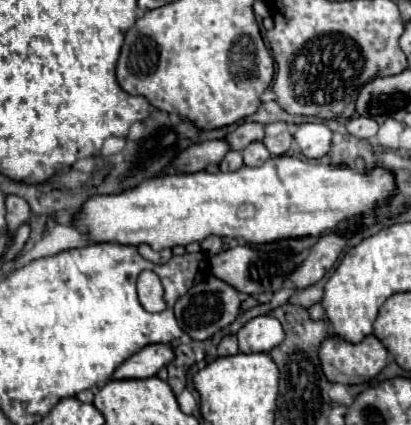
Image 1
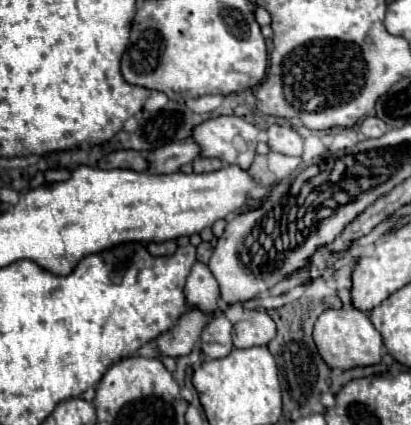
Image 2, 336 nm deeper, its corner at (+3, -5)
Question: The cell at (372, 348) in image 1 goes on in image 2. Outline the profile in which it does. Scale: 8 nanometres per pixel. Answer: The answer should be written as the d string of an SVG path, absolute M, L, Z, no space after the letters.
M339 308L339 310L327 310L323 312L313 328L313 340L317 344L319 356L329 368L339 370L351 370L357 366L373 366L381 362L381 334L371 324L369 316L355 310L355 308Z

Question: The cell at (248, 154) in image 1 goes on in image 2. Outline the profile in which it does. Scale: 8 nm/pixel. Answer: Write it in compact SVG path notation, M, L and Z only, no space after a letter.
M217 116L193 130L195 142L203 146L201 156L219 158L225 164L237 164L245 170L253 164L255 146L259 130L237 118L237 116Z

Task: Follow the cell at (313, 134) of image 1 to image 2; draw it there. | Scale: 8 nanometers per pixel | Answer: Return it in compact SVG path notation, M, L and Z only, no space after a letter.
M269 126L269 146L273 152L287 154L287 156L301 156L303 154L303 138L297 130L287 126Z

